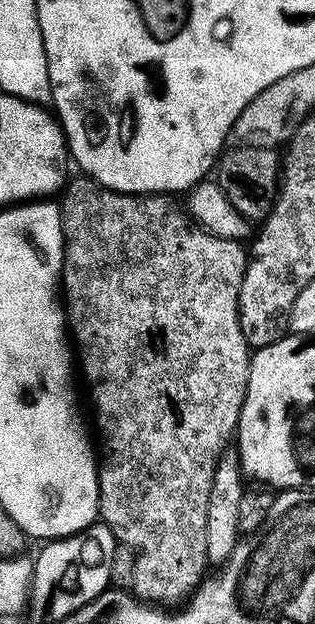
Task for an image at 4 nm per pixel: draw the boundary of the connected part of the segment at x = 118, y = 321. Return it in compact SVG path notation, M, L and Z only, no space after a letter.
M88 177L80 178L70 178L59 199L61 232L65 238L65 260L61 266L60 286L63 288L63 310L67 316L67 327L71 332L72 342L76 344L75 355L79 360L79 371L80 374L81 371L85 374L89 399L93 402L93 419L105 438L101 447L99 443L97 469L99 519L109 526L120 546L129 547L135 553L132 594L153 605L177 605L188 600L207 575L207 497L211 497L211 477L215 477L215 465L234 438L247 393L251 348L243 337L243 329L237 316L247 251L238 240L215 237L210 231L204 231L197 226L182 208L180 211L169 200L172 198L168 194L127 195L124 191L110 191L108 187L102 187Z

